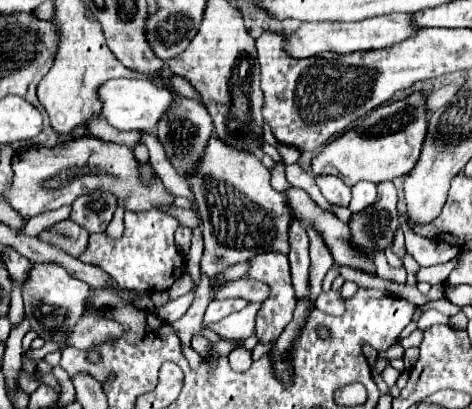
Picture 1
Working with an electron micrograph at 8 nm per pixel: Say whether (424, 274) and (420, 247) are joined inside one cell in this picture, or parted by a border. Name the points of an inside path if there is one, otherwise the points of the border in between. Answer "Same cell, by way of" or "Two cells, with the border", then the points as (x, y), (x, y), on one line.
Two cells, with the border (421, 267), (437, 266), (440, 264), (445, 264), (446, 262), (451, 262), (452, 260), (458, 258)

